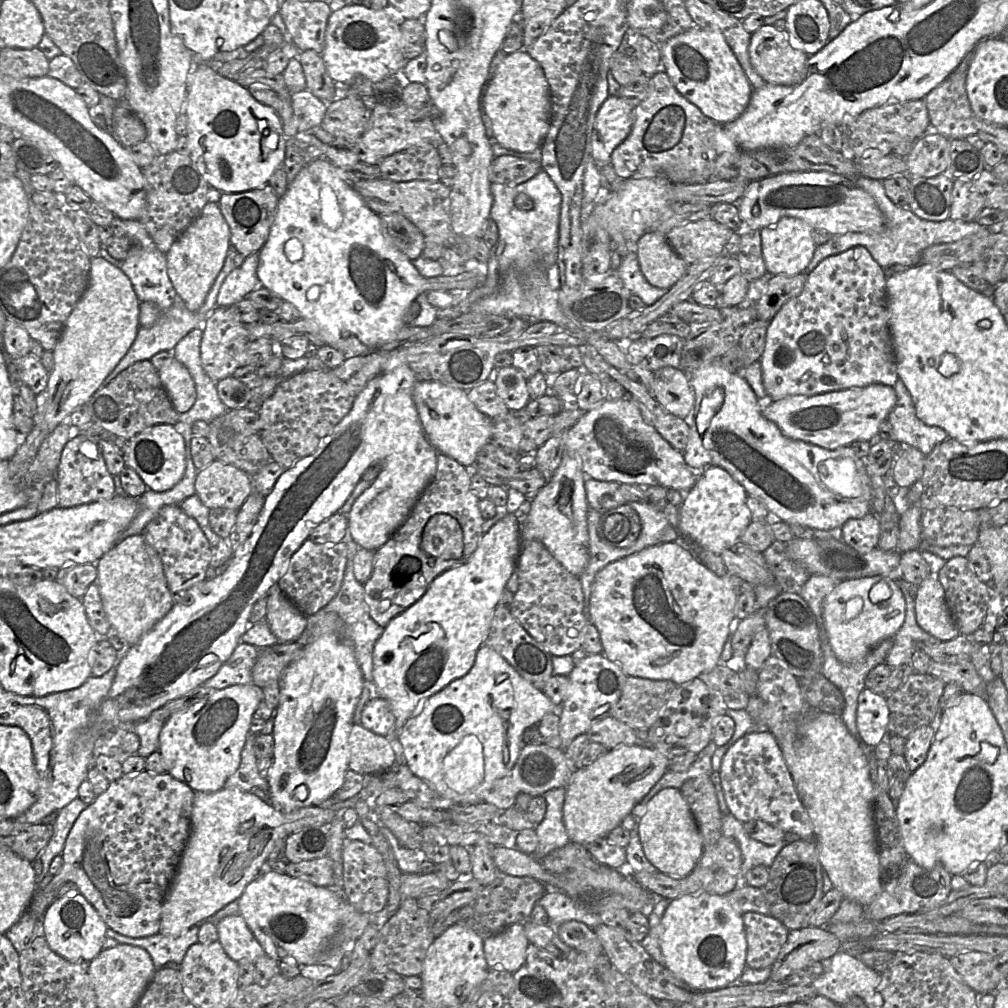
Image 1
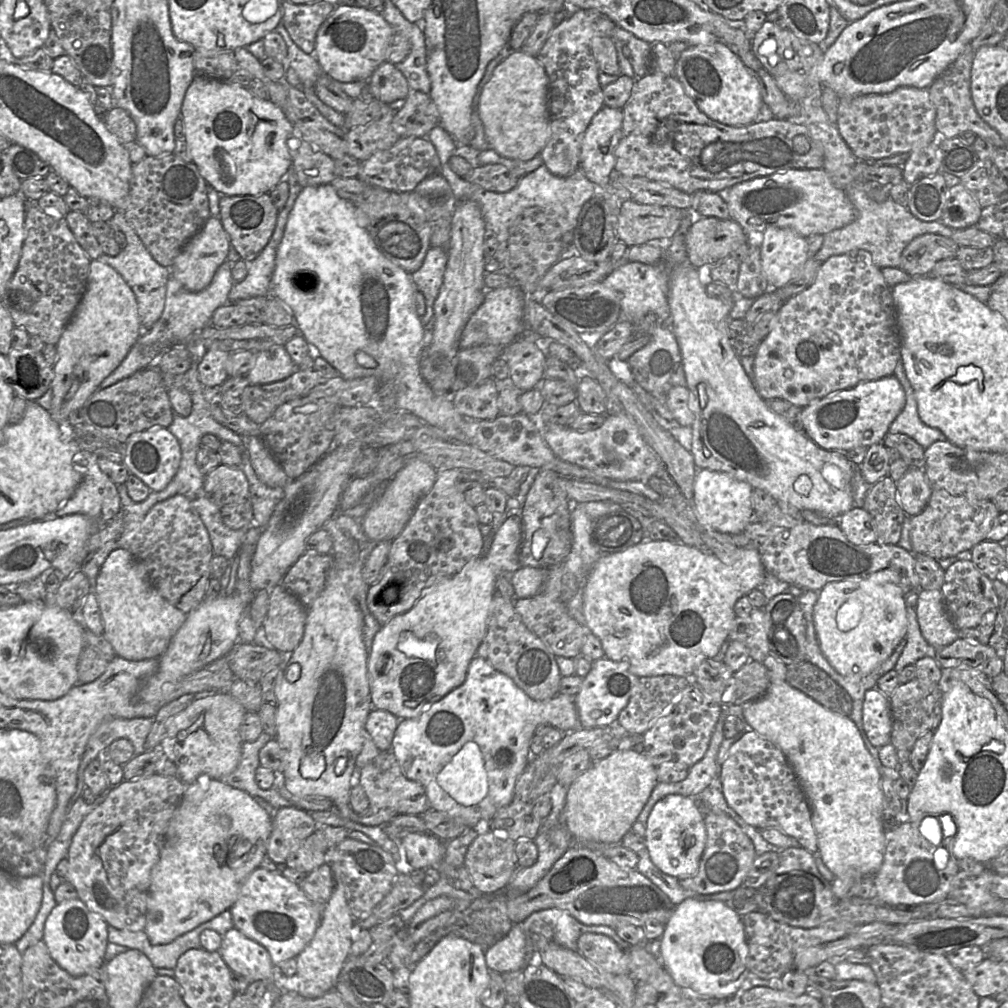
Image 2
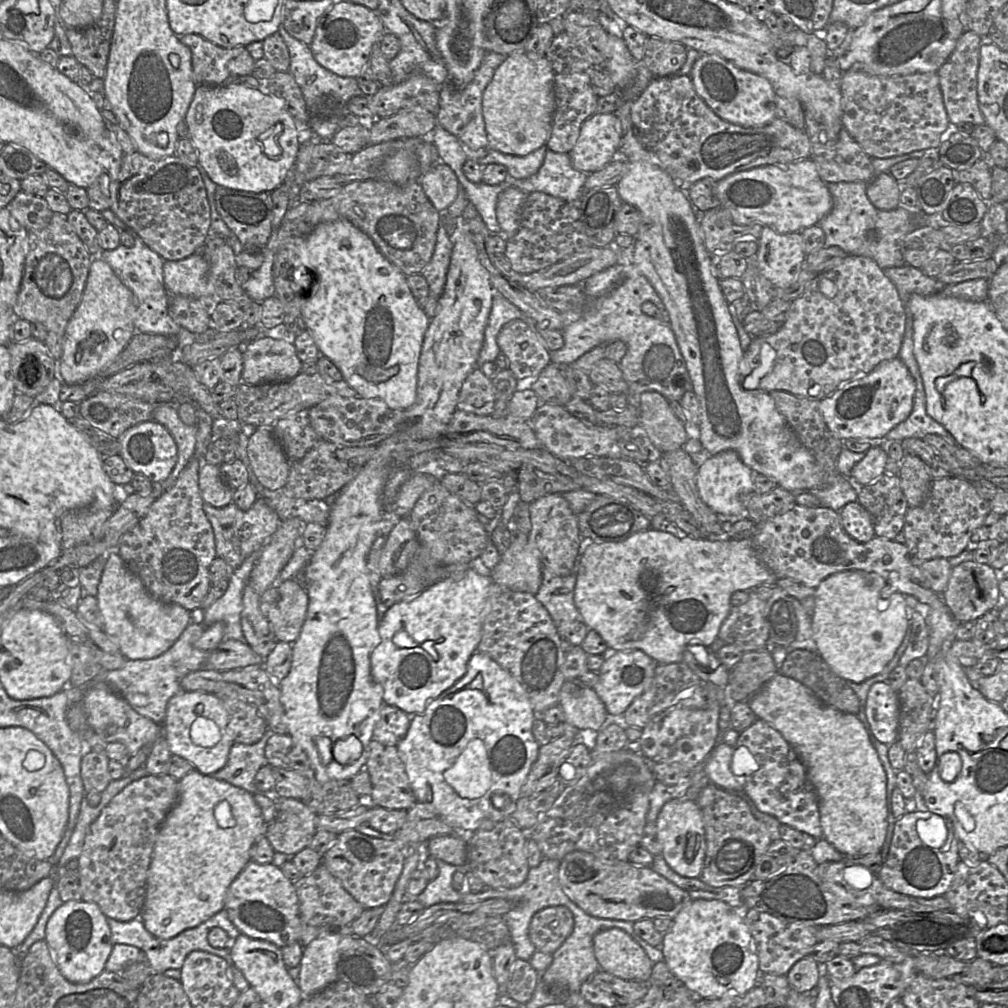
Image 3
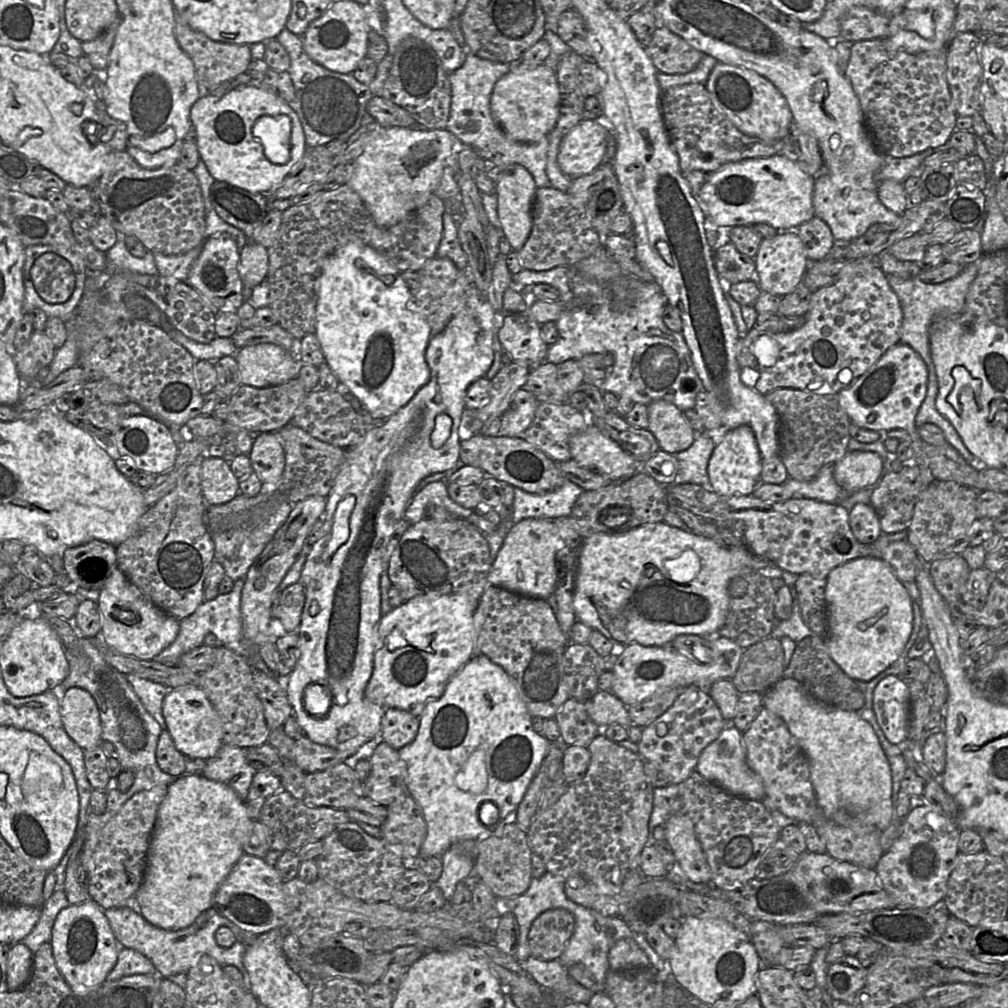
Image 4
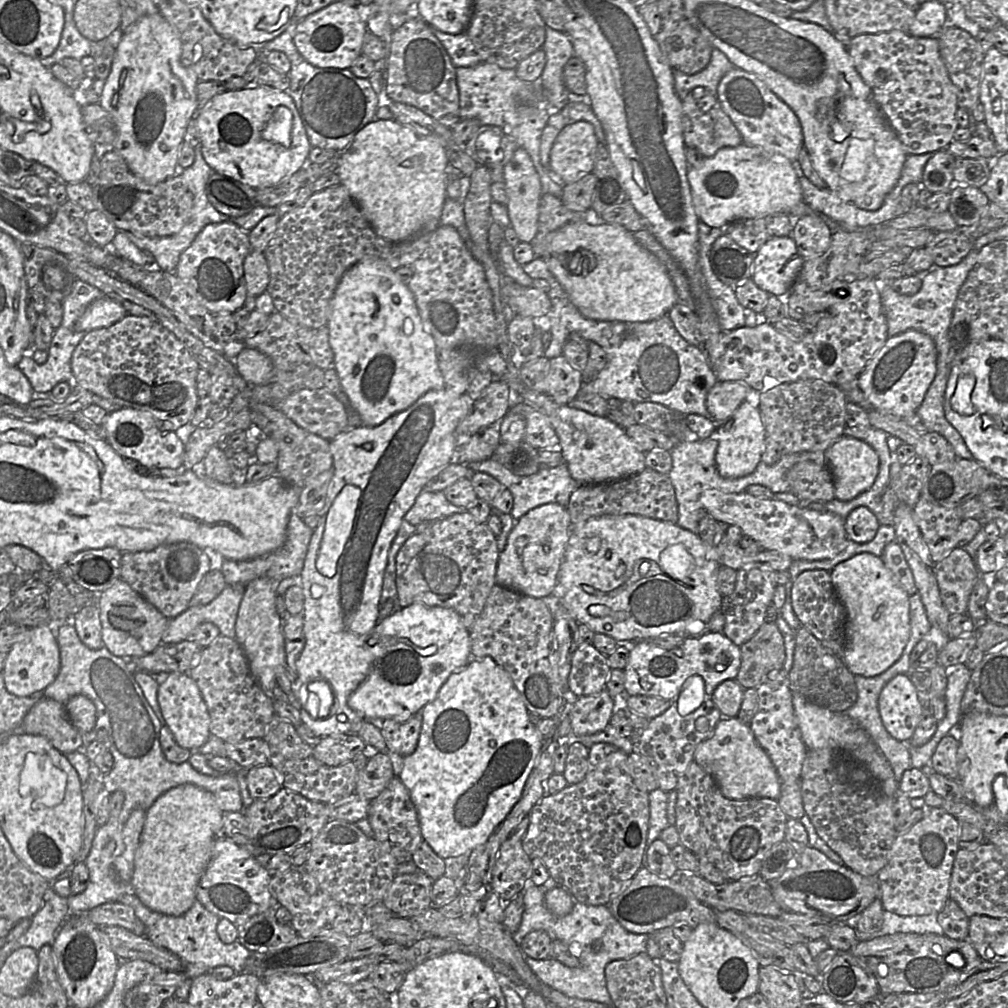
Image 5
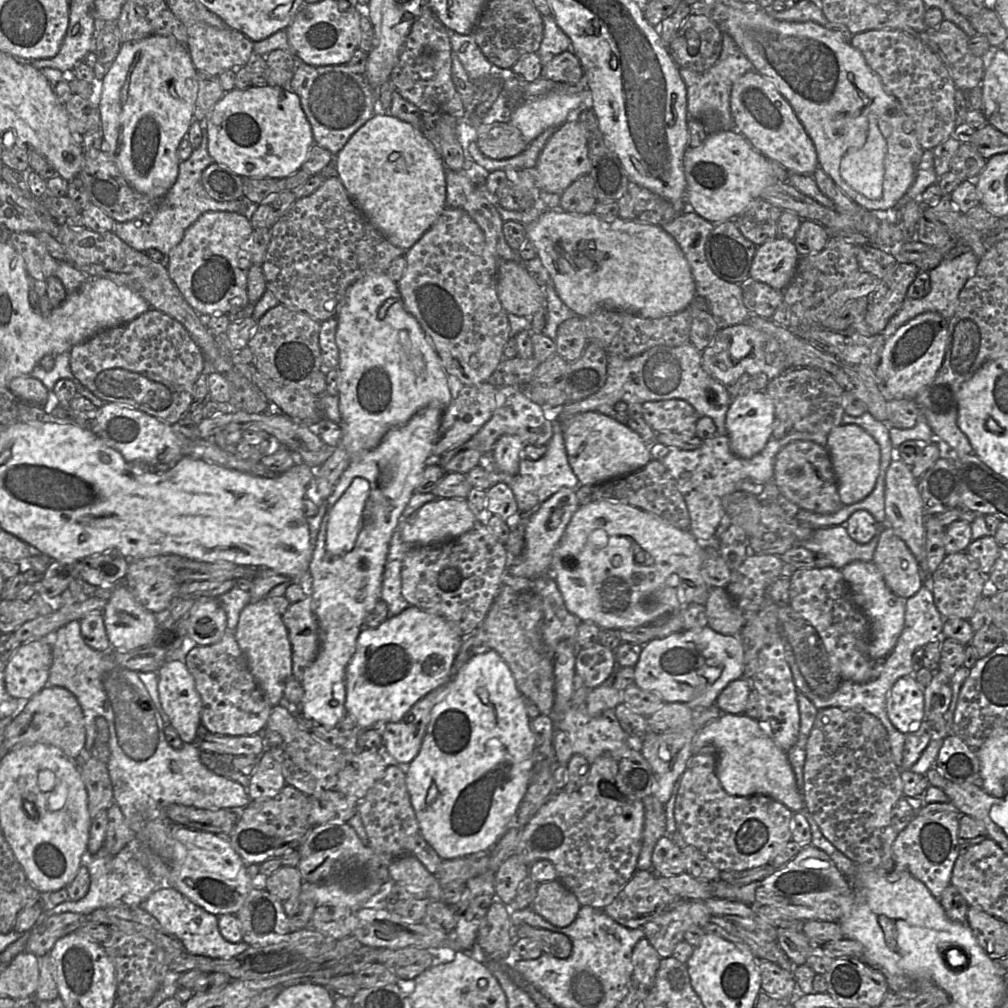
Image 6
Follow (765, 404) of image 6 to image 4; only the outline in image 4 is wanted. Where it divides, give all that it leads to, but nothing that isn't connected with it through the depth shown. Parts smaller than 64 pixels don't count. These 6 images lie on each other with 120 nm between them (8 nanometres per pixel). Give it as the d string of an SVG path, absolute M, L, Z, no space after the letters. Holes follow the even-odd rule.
M741 425L728 430L715 446L708 463L708 476L712 490L725 496L750 495L761 483L762 458L752 428Z

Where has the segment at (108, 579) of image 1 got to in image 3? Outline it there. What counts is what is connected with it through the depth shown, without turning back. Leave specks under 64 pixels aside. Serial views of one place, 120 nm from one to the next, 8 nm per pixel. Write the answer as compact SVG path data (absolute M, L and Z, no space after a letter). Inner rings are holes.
M116 550L106 554L96 598L104 620L102 629L117 643L128 660L152 659L163 654L194 620L192 613L182 606L154 598Z

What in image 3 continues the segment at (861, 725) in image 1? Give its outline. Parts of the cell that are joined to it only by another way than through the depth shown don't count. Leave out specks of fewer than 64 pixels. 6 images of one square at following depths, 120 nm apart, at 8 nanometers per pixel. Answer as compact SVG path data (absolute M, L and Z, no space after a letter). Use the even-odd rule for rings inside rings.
M885 681L873 684L868 692L865 714L874 737L886 745L893 744L899 730L897 692Z

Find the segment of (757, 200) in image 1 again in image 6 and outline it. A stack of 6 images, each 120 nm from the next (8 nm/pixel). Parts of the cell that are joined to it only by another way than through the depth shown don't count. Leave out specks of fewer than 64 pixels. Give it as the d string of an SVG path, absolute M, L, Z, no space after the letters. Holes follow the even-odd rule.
M719 131L707 135L703 145L688 147L684 173L688 207L714 225L735 220L767 186L781 182L773 173L771 161L737 131Z

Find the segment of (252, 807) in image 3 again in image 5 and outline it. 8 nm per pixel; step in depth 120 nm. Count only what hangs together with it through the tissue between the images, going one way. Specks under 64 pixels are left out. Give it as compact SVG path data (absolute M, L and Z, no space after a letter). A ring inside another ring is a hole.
M182 784L160 795L146 811L134 857L133 893L149 909L181 916L196 901L196 887L213 856L223 811L209 791Z

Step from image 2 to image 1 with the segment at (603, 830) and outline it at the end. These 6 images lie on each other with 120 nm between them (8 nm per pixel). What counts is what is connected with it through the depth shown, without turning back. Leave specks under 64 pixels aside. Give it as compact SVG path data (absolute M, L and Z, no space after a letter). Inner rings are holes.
M620 745L588 766L576 769L567 785L563 822L570 842L583 845L607 837L668 770L669 759L658 750Z

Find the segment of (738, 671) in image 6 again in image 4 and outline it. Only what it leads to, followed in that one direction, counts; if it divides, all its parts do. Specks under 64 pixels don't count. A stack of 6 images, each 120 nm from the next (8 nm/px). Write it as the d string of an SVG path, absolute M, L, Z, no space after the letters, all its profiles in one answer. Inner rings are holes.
M720 636L706 638L711 651L711 660L706 663L695 663L682 655L670 645L643 646L638 643L625 645L612 669L613 683L611 692L626 706L639 703L660 689L668 687L687 688L696 685L709 695L709 690L717 680L731 680L739 667L743 649L732 640Z

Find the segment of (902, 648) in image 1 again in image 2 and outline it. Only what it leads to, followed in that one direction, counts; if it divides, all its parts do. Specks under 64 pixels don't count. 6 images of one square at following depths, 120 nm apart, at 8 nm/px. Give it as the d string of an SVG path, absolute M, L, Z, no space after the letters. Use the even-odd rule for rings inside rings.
M916 606L907 607L907 642L894 666L899 672L905 666L915 664L919 659L927 656L933 656L933 649L923 637L917 620Z

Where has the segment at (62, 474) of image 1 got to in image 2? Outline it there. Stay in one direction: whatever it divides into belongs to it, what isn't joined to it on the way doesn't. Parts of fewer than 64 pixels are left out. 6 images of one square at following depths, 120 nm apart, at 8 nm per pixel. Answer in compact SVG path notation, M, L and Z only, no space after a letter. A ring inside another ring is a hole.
M83 452L83 457L86 459L83 479L55 514L83 514L97 527L103 527L121 512L117 485L100 469L98 455Z

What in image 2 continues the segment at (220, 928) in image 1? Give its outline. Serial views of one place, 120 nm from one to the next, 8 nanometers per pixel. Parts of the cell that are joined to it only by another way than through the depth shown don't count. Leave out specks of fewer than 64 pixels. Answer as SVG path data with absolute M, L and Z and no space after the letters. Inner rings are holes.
M233 927L223 935L220 954L231 971L246 977L250 983L265 981L269 988L274 964L269 952L261 944Z

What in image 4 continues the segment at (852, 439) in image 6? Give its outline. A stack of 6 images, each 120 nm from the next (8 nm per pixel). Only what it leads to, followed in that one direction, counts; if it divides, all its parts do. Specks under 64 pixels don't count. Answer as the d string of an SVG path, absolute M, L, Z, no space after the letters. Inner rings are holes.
M847 452L834 464L834 478L847 492L856 492L876 483L882 468L882 458L876 452Z

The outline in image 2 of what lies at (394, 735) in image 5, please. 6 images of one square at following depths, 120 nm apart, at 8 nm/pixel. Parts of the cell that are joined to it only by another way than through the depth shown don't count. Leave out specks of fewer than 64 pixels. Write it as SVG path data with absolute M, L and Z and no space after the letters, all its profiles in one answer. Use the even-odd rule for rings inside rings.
M373 708L366 720L365 730L380 751L390 750L400 719L394 714Z

